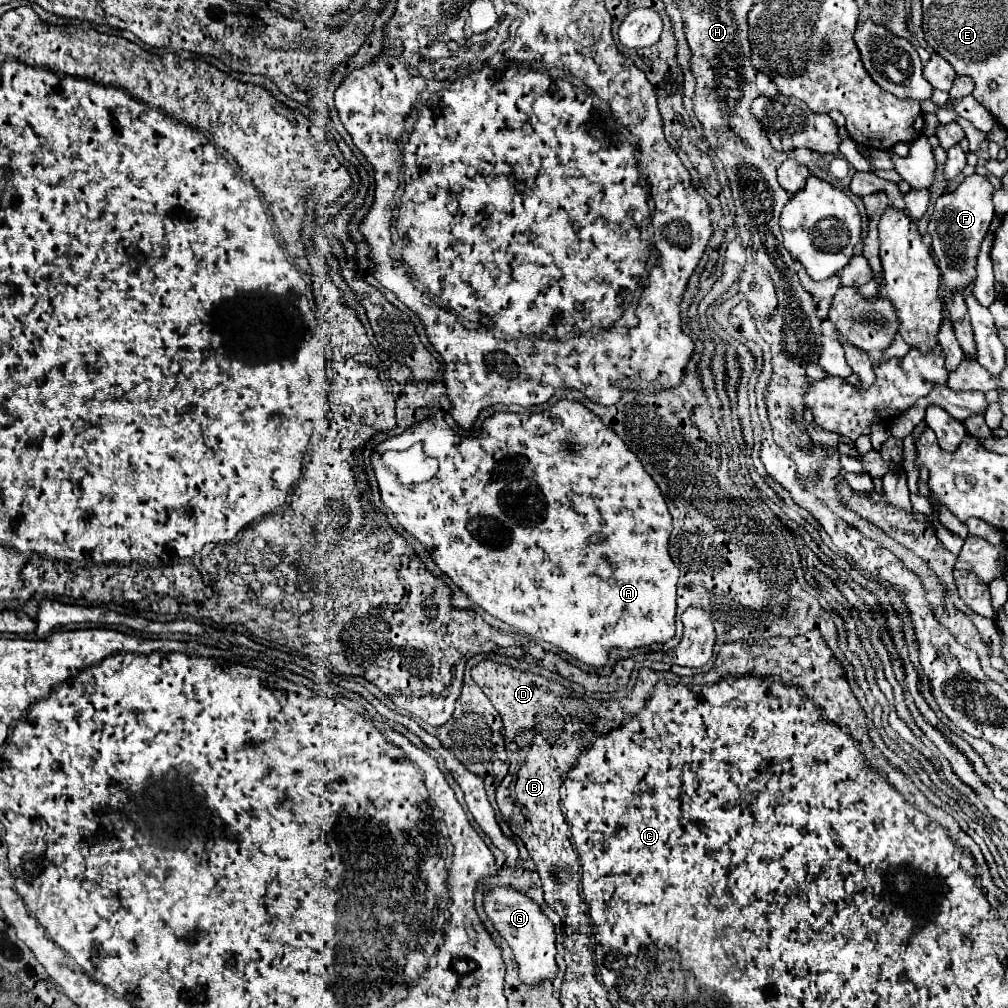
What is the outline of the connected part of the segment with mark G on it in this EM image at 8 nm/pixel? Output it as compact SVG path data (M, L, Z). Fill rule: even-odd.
M496 887L484 893L484 911L494 921L498 933L510 943L520 967L520 981L524 985L538 985L540 981L552 979L556 975L558 967L554 961L554 923L542 913L540 905L534 899L516 891L514 887Z

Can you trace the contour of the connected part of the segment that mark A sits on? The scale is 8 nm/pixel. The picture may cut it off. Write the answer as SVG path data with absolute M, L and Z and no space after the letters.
M562 399L558 401L550 411L534 413L534 415L518 415L518 413L496 413L494 417L488 417L488 421L482 427L480 437L462 437L458 435L442 415L432 415L420 423L414 423L410 429L406 429L402 435L390 437L388 441L380 443L376 447L376 453L388 451L388 447L410 447L412 441L422 441L426 455L436 457L440 463L440 471L436 473L436 485L416 485L416 487L404 487L398 483L396 475L384 467L380 457L372 457L374 473L380 485L382 501L386 507L392 509L392 513L398 517L398 521L404 525L404 529L422 541L436 565L484 611L490 615L510 623L512 627L532 635L540 637L544 641L550 641L558 649L566 651L574 659L592 665L602 667L608 661L608 651L612 647L624 647L634 649L642 645L652 643L666 643L674 637L674 617L676 617L676 581L678 581L678 567L674 565L670 553L668 553L668 539L672 531L672 517L668 513L668 505L656 485L656 481L644 471L640 459L624 445L624 441L606 427L594 413L590 413L580 403Z

